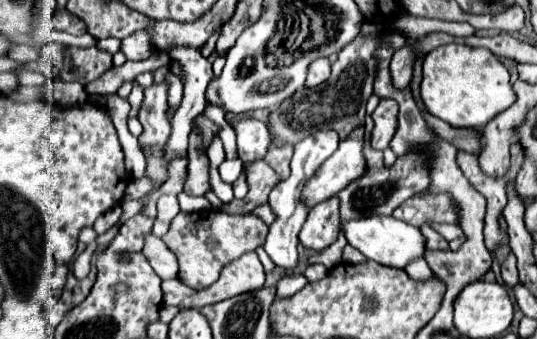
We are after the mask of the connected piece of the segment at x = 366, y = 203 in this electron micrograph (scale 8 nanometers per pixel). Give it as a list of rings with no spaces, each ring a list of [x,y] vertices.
[[[366,133],[366,161],[368,161],[368,173],[362,175],[360,179],[352,181],[346,189],[342,189],[338,193],[340,199],[340,217],[344,221],[348,219],[356,219],[362,215],[392,215],[392,211],[404,203],[408,197],[422,193],[428,189],[430,185],[430,161],[432,157],[428,157],[428,149],[424,149],[420,145],[420,149],[416,149],[416,145],[412,145],[412,149],[408,149],[408,153],[404,153],[404,157],[398,157],[396,163],[392,167],[384,165],[384,159],[380,155],[380,151],[374,151],[368,143],[368,133]]]

